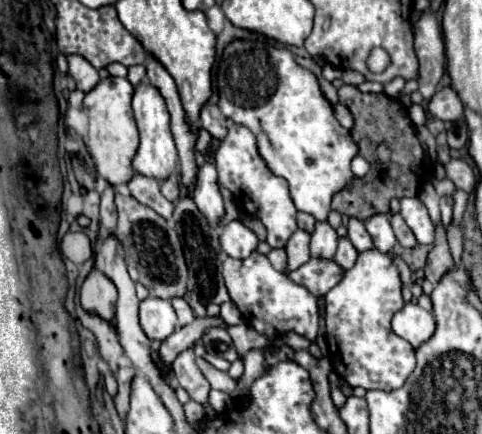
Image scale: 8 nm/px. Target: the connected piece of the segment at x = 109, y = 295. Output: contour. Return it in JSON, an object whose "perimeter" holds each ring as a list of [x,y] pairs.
{"perimeter":[[[93,269],[81,287],[81,307],[87,313],[93,313],[103,321],[113,323],[115,299],[117,299],[117,291],[111,279],[107,279],[105,275],[99,275],[99,271]]]}

